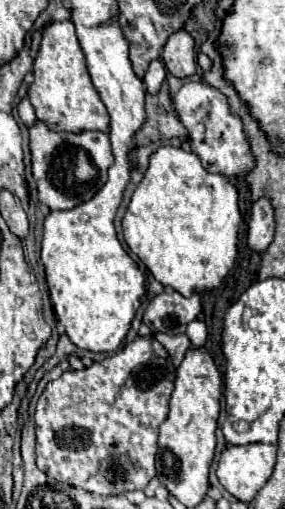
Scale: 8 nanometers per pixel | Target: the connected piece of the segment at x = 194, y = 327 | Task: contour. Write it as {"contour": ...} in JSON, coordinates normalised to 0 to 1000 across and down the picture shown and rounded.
{"contour":[[[695,627],[674,631],[660,637],[649,656],[681,680],[716,680],[730,660],[719,633]]]}

